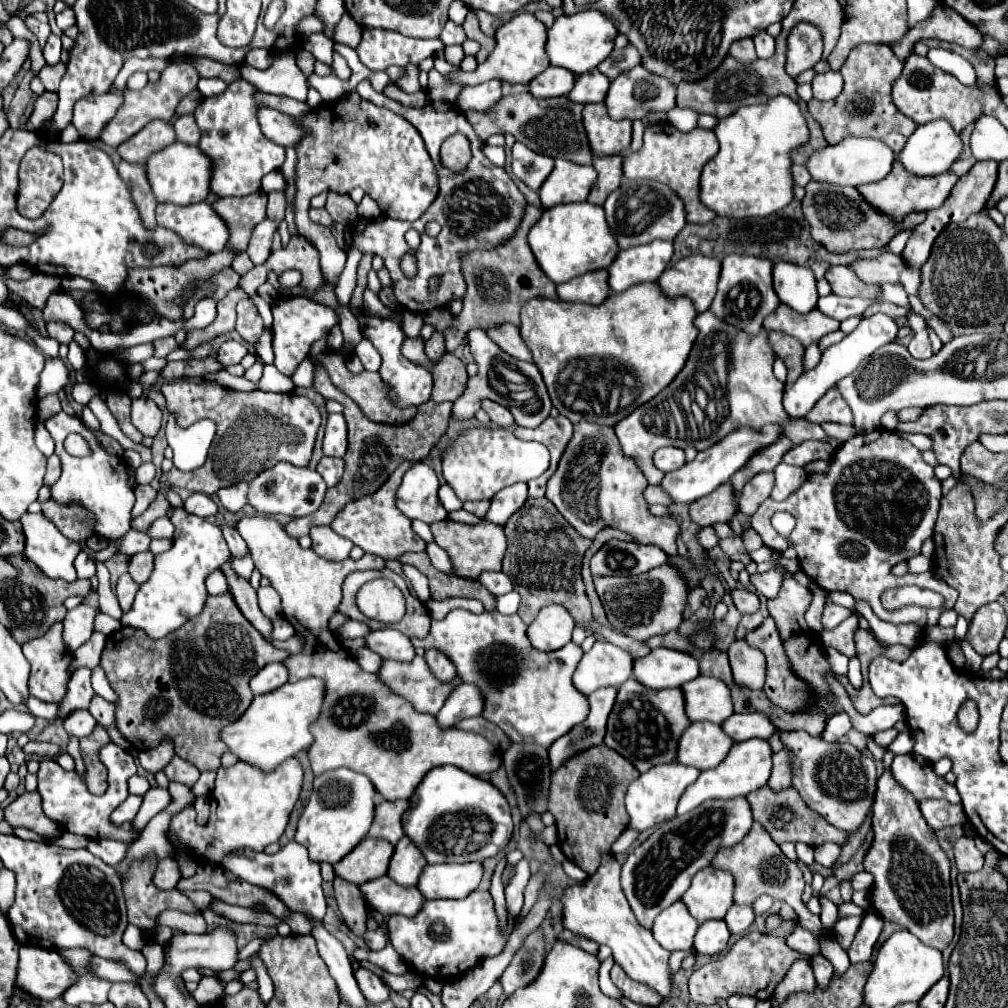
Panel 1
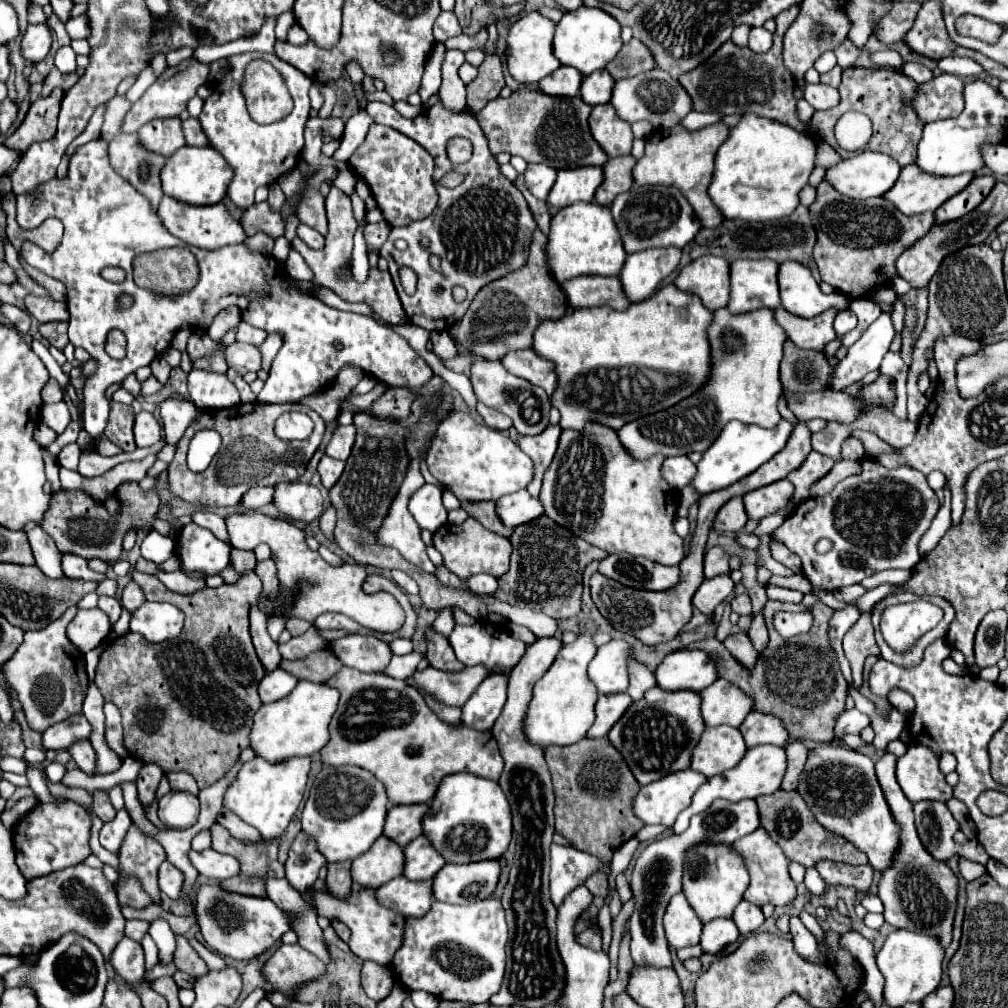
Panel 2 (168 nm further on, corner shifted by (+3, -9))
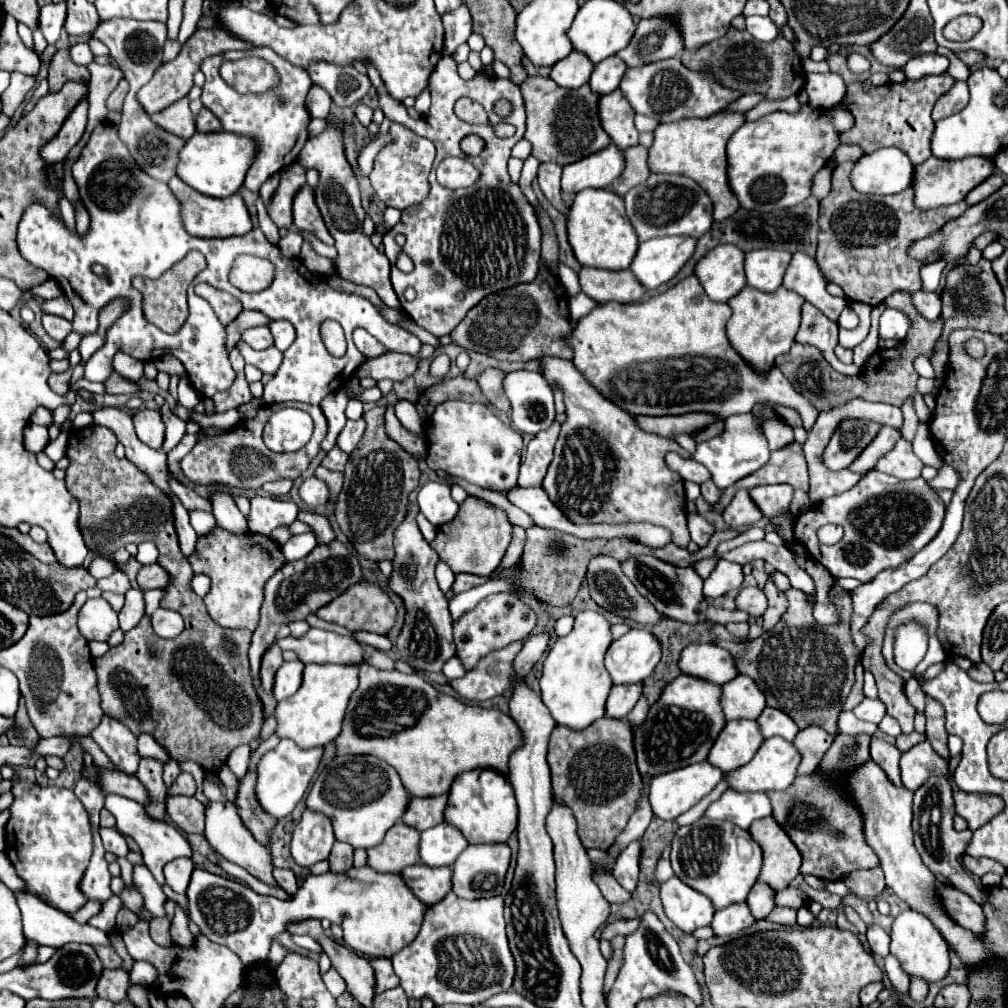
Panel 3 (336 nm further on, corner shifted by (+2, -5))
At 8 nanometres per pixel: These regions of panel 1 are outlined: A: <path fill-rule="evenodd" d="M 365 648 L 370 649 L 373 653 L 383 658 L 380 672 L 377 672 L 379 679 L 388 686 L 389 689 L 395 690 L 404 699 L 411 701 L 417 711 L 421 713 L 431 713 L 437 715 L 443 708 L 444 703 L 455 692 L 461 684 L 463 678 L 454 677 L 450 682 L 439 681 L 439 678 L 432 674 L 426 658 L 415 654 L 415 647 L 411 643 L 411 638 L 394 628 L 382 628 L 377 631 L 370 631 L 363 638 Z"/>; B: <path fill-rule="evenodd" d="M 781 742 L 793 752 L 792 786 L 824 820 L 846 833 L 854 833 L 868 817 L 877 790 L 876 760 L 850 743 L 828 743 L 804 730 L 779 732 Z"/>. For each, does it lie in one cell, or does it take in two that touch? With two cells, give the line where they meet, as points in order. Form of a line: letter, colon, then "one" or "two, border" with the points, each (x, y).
A: two, border (415, 654), (409, 661), (383, 660)
B: one

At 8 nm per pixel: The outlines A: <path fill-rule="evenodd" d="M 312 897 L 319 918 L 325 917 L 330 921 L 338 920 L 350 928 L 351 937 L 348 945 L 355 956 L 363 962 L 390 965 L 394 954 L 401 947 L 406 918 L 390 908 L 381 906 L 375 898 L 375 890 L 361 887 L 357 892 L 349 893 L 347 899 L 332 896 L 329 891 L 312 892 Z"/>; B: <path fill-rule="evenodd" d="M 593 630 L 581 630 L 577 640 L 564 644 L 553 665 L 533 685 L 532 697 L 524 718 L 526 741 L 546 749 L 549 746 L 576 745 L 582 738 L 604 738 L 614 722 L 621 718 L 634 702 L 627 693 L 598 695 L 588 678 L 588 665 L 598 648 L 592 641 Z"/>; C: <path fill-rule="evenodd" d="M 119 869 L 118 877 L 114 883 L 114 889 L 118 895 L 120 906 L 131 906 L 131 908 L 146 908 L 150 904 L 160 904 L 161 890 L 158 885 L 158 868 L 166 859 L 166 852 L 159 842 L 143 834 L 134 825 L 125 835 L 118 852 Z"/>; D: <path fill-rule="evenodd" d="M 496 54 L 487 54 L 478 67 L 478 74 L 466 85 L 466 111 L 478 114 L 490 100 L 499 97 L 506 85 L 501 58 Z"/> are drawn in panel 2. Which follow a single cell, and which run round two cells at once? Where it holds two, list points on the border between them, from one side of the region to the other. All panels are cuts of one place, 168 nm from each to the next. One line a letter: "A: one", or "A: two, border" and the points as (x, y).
A: one
B: two, border (598, 695), (593, 709), (595, 716), (585, 733), (586, 736)
C: two, border (118, 889), (127, 878), (133, 877), (140, 884), (140, 887), (152, 903)
D: one

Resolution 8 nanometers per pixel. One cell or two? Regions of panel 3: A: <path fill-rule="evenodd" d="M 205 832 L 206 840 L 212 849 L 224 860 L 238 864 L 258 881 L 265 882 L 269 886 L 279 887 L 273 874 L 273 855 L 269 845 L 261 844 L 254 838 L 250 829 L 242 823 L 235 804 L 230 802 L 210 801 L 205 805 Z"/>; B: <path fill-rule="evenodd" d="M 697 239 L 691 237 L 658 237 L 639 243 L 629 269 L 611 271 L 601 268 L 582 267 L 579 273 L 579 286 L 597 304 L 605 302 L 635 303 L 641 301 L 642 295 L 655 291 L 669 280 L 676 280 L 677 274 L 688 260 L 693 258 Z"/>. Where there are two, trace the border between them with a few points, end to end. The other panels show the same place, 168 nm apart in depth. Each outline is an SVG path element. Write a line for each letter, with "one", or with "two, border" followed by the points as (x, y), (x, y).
A: one
B: two, border (630, 269), (633, 275), (649, 290)

